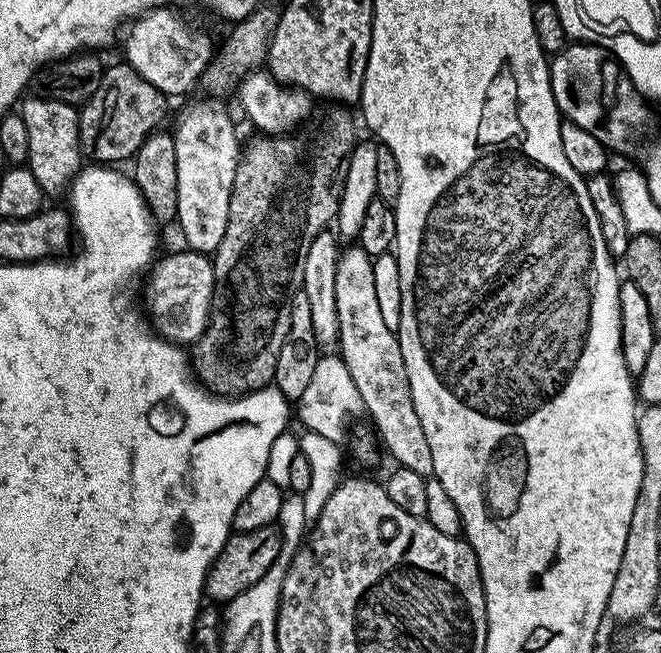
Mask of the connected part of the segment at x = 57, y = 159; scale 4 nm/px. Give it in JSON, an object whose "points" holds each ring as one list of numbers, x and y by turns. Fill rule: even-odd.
{"points":[[29,95,19,105,18,115,26,122,26,134,30,137,26,167,34,174,34,178,38,178,38,186,42,186,44,193,63,193,82,170,79,111,71,104]]}

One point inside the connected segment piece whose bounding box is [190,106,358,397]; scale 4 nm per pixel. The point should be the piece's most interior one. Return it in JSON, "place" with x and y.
{"place":[287,189]}

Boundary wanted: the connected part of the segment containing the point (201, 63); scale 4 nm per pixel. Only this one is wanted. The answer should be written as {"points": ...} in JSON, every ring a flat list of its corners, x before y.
{"points":[[165,6,162,8,154,8,151,12,145,12,143,16,135,17,127,25,126,31,122,36,122,44,124,40,124,56,123,59,131,66,135,72,140,75,142,78,146,78,146,82,150,82,150,86,154,86,159,92,163,92,165,97,173,98,172,96,180,96,183,92,188,92,193,87,194,89,199,85,200,75,206,70,206,66,208,63,214,58,214,46,212,48,212,44,207,40,206,37,203,36,200,32,195,32,192,28,187,28,186,25,183,24,182,21,179,20,178,17,175,16,174,13,170,10,171,7]]}

